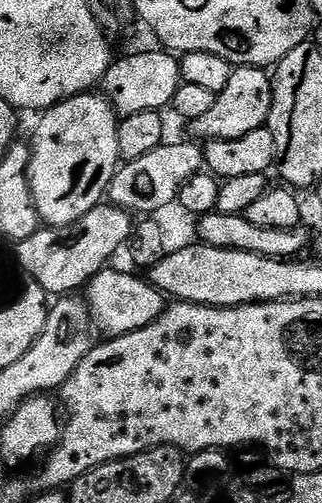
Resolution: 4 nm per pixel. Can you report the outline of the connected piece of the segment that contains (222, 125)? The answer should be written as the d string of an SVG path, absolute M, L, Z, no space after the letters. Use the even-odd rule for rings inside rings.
M242 65L233 68L230 83L216 95L214 107L210 107L210 112L191 121L190 129L193 133L191 136L204 143L218 139L242 139L242 135L250 135L250 131L265 128L271 110L272 77L269 70L256 69L253 65Z

